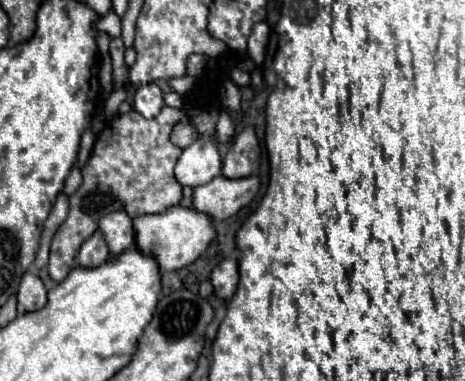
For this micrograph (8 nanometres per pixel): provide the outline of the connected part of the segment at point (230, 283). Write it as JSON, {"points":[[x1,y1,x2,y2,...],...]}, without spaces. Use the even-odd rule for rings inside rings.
{"points":[[223,259,211,273,211,283,219,299,229,299,239,283,239,261]]}

